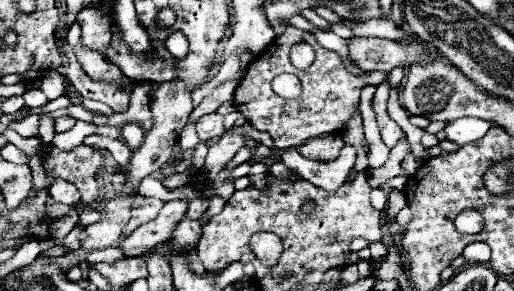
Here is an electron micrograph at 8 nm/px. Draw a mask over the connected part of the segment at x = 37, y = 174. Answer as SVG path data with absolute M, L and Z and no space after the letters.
M32 156L29 159L29 167L32 171L32 190L24 201L27 201L29 198L34 196L38 191L44 189L48 183L47 183L47 176L44 170L44 167L41 163L41 160L39 157Z

